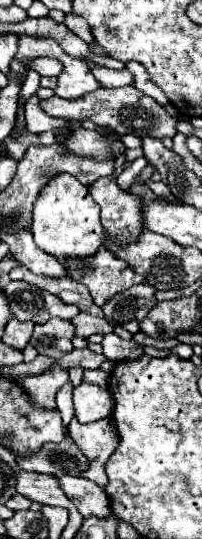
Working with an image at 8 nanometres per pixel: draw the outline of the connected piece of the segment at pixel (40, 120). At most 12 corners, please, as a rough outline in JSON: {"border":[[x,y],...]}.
{"border":[[38,95],[24,107],[26,125],[32,133],[68,129],[70,123],[40,111]]}

